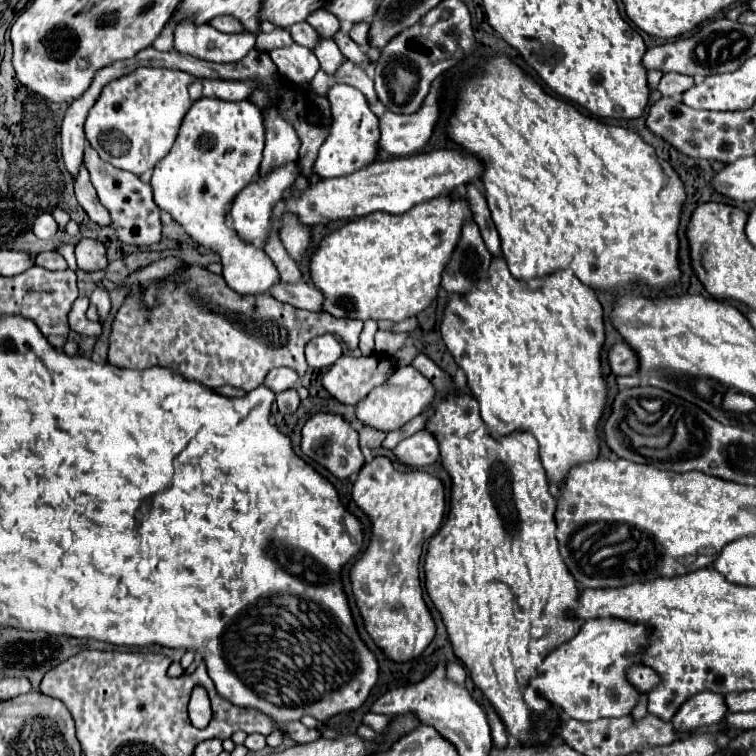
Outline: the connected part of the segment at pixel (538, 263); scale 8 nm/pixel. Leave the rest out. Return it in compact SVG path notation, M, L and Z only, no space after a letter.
M497 54L491 58L481 72L477 72L475 78L467 80L461 86L459 92L459 104L449 120L449 138L461 144L465 152L471 152L479 156L485 164L485 174L483 174L483 184L485 184L485 196L487 204L493 216L493 222L497 226L497 232L501 236L501 250L507 260L507 266L511 268L511 274L519 280L533 280L533 278L545 278L557 270L573 270L573 274L585 284L591 286L593 290L605 290L605 292L615 292L627 284L643 282L649 288L667 288L667 286L677 286L681 282L681 268L679 268L679 220L683 214L683 204L685 204L685 184L677 170L663 158L655 154L655 150L645 144L635 132L625 130L621 126L607 126L603 122L597 122L591 116L583 116L575 106L569 102L563 102L559 98L553 98L541 90L541 86L527 76L519 66L515 66L507 56Z

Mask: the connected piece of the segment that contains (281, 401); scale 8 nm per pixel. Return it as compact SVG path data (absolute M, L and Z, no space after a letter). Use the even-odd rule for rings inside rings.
M291 388L291 390L285 390L277 396L277 406L279 406L279 412L281 414L291 414L299 408L299 396L297 396L297 390Z

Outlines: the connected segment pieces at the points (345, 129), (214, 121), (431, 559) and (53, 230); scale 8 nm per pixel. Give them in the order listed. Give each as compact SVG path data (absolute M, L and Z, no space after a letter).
M335 84L329 94L331 102L331 116L335 118L335 126L331 126L331 136L339 136L339 176L347 176L351 172L357 172L361 168L367 168L377 160L379 152L379 120L371 112L365 96L345 84Z
M199 98L183 118L171 152L155 166L151 178L155 204L169 212L197 244L211 248L221 256L223 278L239 294L269 294L281 278L263 250L245 244L235 230L227 228L227 208L237 192L255 180L259 164L263 172L259 176L267 176L273 168L295 162L300 146L293 126L277 116L275 110L261 116L261 110L249 100L225 102L219 98Z
M463 388L459 392L459 396L443 396L441 402L435 406L435 416L427 422L427 428L437 436L439 440L439 448L441 448L441 460L443 460L443 466L445 470L449 472L449 476L453 478L453 488L451 488L451 508L449 508L449 516L445 520L445 524L441 526L441 530L431 538L429 542L429 548L427 548L427 558L425 558L425 586L427 586L427 592L435 604L435 608L439 610L441 618L443 618L443 624L447 628L447 634L449 634L449 640L451 640L451 646L453 646L453 652L455 656L461 660L461 664L465 664L467 672L469 672L469 678L473 680L473 684L485 694L485 698L493 704L495 712L499 714L501 722L505 724L507 732L517 738L519 744L523 746L543 746L543 744L555 744L555 728L557 724L555 722L561 722L563 718L557 716L555 720L551 720L545 728L539 728L537 722L543 718L543 714L547 714L547 710L555 708L549 700L545 700L531 684L529 680L533 678L533 666L531 664L541 664L545 660L545 656L549 652L553 652L553 648L569 642L583 626L583 620L577 620L577 616L573 614L575 608L577 608L577 598L579 598L579 586L577 586L577 580L573 580L573 574L567 572L565 568L565 562L559 554L559 544L557 544L557 538L555 538L555 532L557 532L557 524L555 524L555 510L557 510L557 500L555 496L551 494L549 490L549 482L547 482L547 476L545 476L545 468L539 460L539 444L535 440L533 434L529 432L513 432L501 440L493 440L485 422L481 420L479 416L479 406L477 406L477 400L471 396L469 388Z
M41 214L37 220L35 220L35 224L33 224L33 232L35 232L35 236L37 238L41 238L41 240L51 240L51 238L55 238L57 236L57 222L55 222L55 218L51 216L51 214Z

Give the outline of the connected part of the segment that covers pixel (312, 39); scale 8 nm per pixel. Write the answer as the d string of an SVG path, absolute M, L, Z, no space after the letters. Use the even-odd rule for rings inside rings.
M297 22L297 24L293 24L293 26L289 28L289 32L291 32L291 36L293 36L293 40L295 40L297 44L301 44L301 46L305 46L305 48L309 48L309 50L313 50L313 48L317 46L317 40L321 38L321 36L317 34L317 30L315 30L309 22Z

